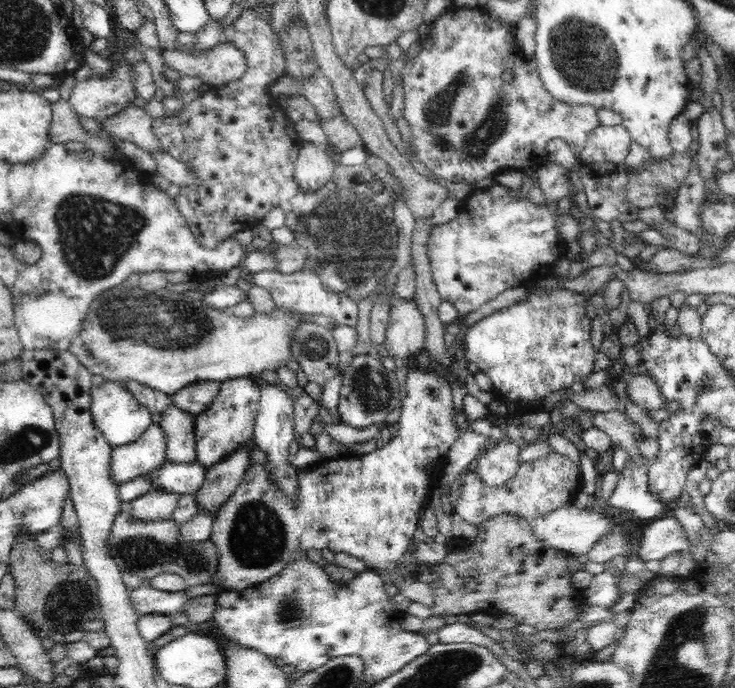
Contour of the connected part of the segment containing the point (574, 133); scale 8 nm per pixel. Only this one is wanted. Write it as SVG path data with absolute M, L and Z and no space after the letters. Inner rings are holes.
M454 6L447 9L435 22L428 25L426 33L426 37L420 41L422 49L419 54L409 61L404 62L402 66L402 81L405 96L402 114L408 121L408 125L410 125L412 142L417 149L417 158L440 179L442 178L452 183L475 184L485 178L494 179L496 175L506 171L523 172L528 168L533 168L536 171L548 162L549 156L547 155L546 147L550 140L555 138L562 139L565 143L568 143L572 153L580 156L582 150L584 150L584 146L586 146L588 134L594 132L594 129L598 128L598 126L601 126L594 105L572 105L552 98L552 93L548 92L548 89L544 87L544 83L542 83L542 79L538 75L538 70L535 67L536 62L533 61L527 64L522 52L516 45L514 25L490 17L486 11L481 11L481 8ZM507 68L513 69L515 74L512 80L508 82L502 78L502 72Z

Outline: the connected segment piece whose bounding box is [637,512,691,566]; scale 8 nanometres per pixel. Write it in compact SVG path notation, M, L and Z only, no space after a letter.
M671 512L648 524L637 552L640 566L648 560L662 560L668 554L691 548L686 532Z

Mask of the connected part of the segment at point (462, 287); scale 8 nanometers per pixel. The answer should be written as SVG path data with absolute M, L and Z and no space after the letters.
M495 183L492 188L486 188L486 190L477 189L468 196L468 198L458 202L458 216L445 224L436 225L432 228L430 232L430 238L427 242L427 251L429 256L429 264L431 267L431 272L433 275L433 282L436 284L438 293L440 293L440 298L442 300L448 300L450 303L458 309L458 314L460 318L466 316L469 312L478 310L480 306L494 300L499 294L507 291L508 289L518 287L521 285L530 285L534 284L541 279L550 277L554 275L554 262L562 258L565 254L566 247L568 243L560 238L558 235L558 219L559 212L558 206L559 202L550 202L547 201L544 206L537 206L534 202L530 202L528 198L512 198L510 193L513 190L508 188L508 186L502 186L500 183Z

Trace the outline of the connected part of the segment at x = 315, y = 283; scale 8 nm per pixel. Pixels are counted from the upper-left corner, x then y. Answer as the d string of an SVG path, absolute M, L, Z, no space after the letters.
M312 270L310 272L294 272L294 274L282 274L280 271L262 273L243 271L242 277L250 281L252 286L267 288L276 307L298 311L302 314L324 314L324 316L334 318L338 325L355 327L358 324L358 301L349 296L342 296L339 292L326 287Z

